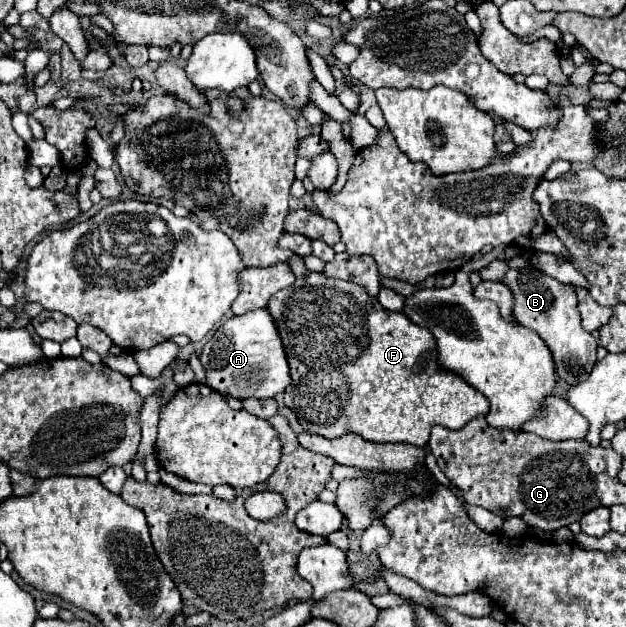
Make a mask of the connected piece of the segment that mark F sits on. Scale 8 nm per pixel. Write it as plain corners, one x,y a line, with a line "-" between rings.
292,256
288,260
288,264
292,266
292,272
296,276
294,286
280,290
278,294
274,294
274,298
270,298
268,310
272,314
272,318
276,320
278,332
282,336
284,348
286,348
286,356
290,362
290,374
292,374
292,384
284,390
284,404
298,416
298,422
302,424
302,428
310,434
318,434
324,438
338,438
344,434
358,434
370,442
406,442
412,446
426,446
428,438
430,438
430,430
434,426
444,426
444,428
462,428
466,422
470,422
472,418
478,416
486,416
488,414
488,400
476,390
472,388
466,380
462,380
458,374
444,370
438,366
438,346
436,346
436,338
432,336
432,332
424,326
414,324
410,318
406,318
406,314
396,314
386,310
376,298
372,298
362,286
354,284
354,282
344,282
344,280
336,280
336,278
328,278
324,274
318,272
310,272
306,270
304,262
300,256

